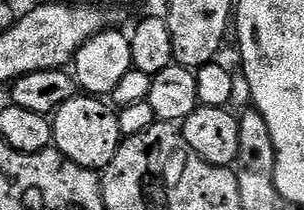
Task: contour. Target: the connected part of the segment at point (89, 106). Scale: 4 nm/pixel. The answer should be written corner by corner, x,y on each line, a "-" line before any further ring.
76,95
55,110
51,121
51,136
54,148
70,161
96,171
106,169
124,140
119,129
118,112
106,100
95,95

